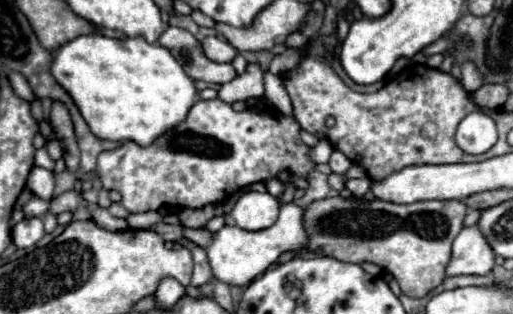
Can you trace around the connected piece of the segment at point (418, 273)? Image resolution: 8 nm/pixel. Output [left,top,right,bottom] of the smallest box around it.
[303,196,467,298]

